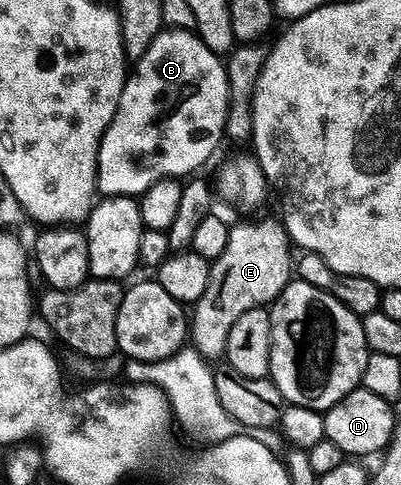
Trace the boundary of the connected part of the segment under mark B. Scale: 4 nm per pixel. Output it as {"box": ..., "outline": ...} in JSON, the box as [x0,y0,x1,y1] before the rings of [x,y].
{"box":[95,29,227,197],"outline":[[[164,29],[153,37],[149,49],[140,59],[134,60],[125,85],[121,89],[121,101],[117,101],[117,113],[109,121],[109,129],[101,137],[95,186],[100,196],[129,195],[138,197],[162,179],[187,177],[215,151],[215,146],[225,135],[227,125],[227,69],[224,60],[214,55],[194,30]]]}

